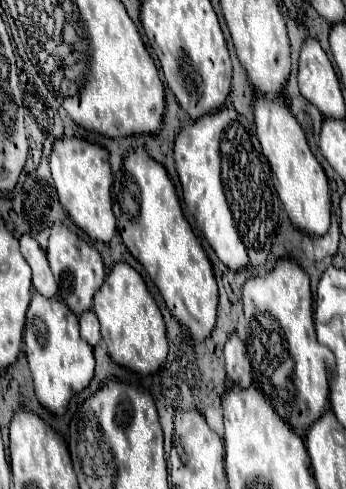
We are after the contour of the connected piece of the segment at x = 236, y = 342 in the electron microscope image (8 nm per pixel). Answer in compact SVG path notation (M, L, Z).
M232 334L224 346L224 364L226 364L226 374L228 378L240 386L248 388L252 386L252 368L250 368L250 358L246 354L244 342Z

